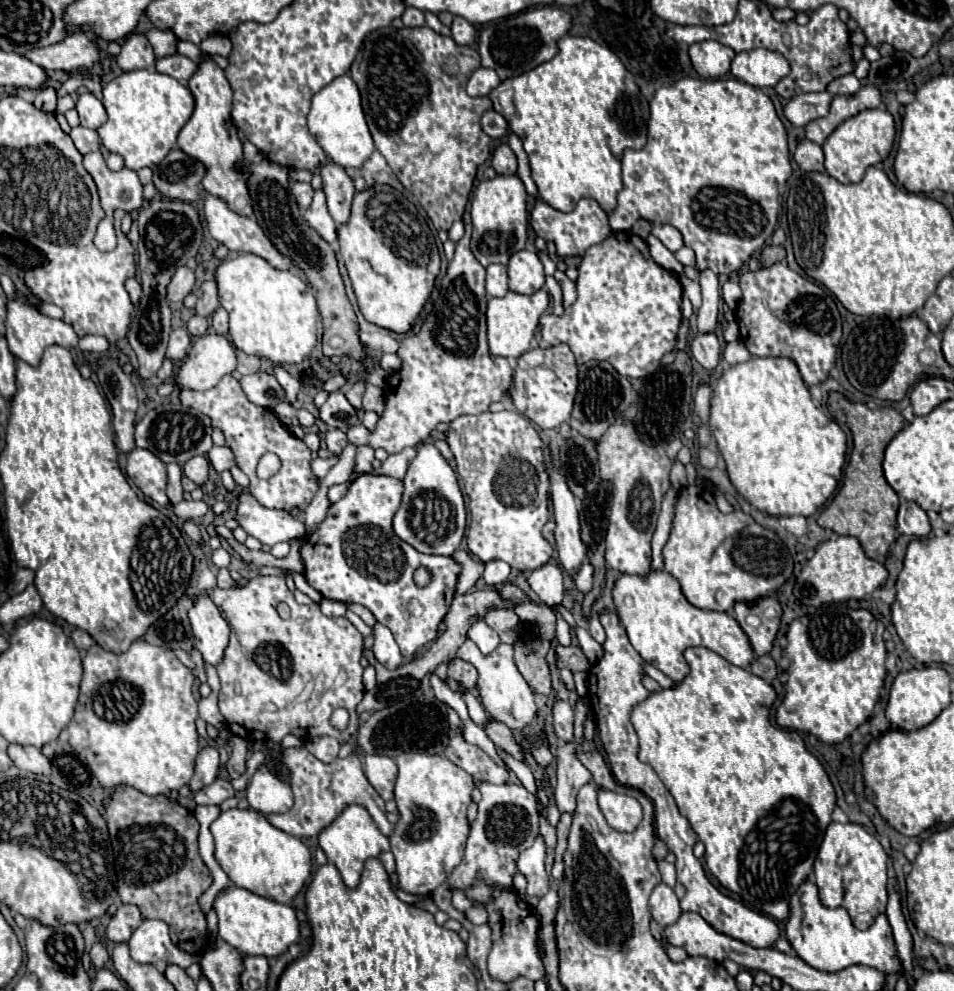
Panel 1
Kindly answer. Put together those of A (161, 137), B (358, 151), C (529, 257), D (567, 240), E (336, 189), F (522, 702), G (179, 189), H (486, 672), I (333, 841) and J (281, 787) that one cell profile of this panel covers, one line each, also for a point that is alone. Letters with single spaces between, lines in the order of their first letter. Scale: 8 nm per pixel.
A
B
C
D
E
F H
G
I
J

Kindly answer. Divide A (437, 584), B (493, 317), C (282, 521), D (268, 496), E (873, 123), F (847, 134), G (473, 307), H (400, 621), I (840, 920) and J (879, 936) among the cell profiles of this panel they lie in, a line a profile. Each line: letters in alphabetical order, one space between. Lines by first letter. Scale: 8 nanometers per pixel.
A H
B
C
D
E F
G
I J

